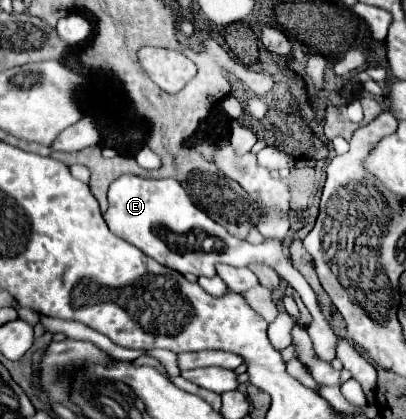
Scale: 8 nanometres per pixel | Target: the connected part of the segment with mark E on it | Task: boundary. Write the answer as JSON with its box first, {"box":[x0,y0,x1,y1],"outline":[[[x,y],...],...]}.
{"box":[103,174,337,362],"outline":[[[133,174],[119,176],[109,186],[109,208],[103,214],[103,218],[109,226],[109,230],[113,234],[117,234],[121,240],[137,246],[143,254],[151,256],[153,260],[157,260],[181,274],[191,272],[195,276],[215,276],[217,264],[229,264],[235,268],[249,266],[253,262],[269,264],[281,278],[285,278],[297,290],[303,304],[307,306],[307,310],[313,318],[311,324],[307,326],[307,332],[313,338],[317,358],[321,358],[325,362],[331,362],[335,358],[337,336],[331,330],[325,316],[321,314],[321,308],[317,304],[317,294],[283,254],[281,242],[265,240],[259,246],[251,246],[249,242],[231,236],[223,226],[219,226],[205,212],[201,212],[191,202],[185,188],[173,178],[157,180],[157,178],[141,178],[141,176],[133,176]]]}

